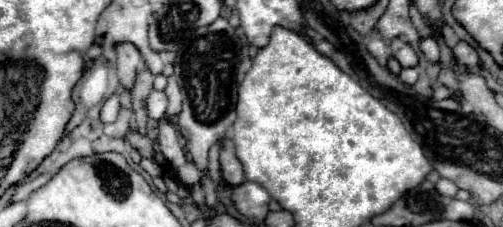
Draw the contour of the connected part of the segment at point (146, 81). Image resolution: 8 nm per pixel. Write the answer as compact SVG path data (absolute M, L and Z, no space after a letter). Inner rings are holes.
M144 68L144 70L138 72L136 84L130 90L130 94L132 94L132 108L134 108L134 114L136 114L136 120L138 120L138 132L140 134L146 134L146 122L148 122L146 98L154 90L152 84L154 84L154 76L152 76L152 72L148 68Z

